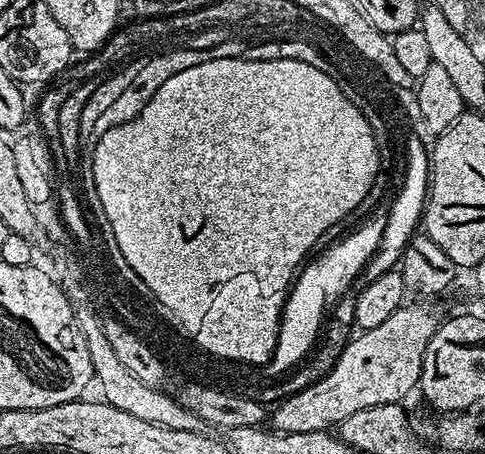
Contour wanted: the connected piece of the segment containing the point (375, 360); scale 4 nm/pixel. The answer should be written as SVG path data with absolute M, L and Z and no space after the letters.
M421 300L411 302L391 312L391 316L376 328L354 333L346 342L339 360L335 360L335 368L331 368L323 380L284 402L276 403L274 410L277 411L271 414L272 429L279 434L329 432L347 420L347 416L363 412L363 408L404 403L404 398L418 389L423 356L439 325L439 317L429 304Z

